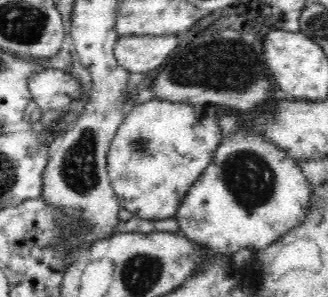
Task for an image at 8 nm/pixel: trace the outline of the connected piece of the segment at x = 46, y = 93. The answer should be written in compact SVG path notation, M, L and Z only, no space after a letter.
M44 67L34 73L28 81L28 89L42 111L80 110L83 111L83 91L80 82L72 78L68 70Z

